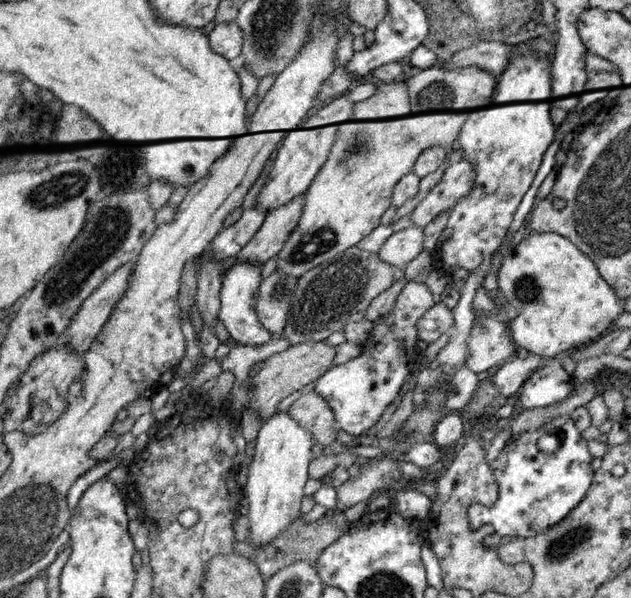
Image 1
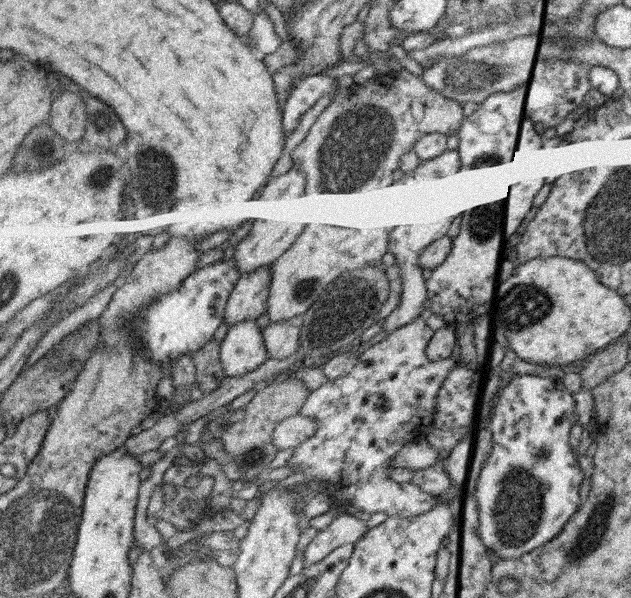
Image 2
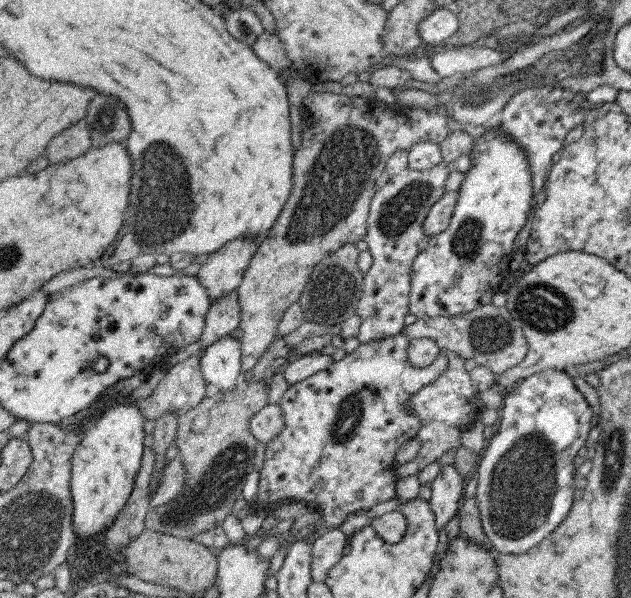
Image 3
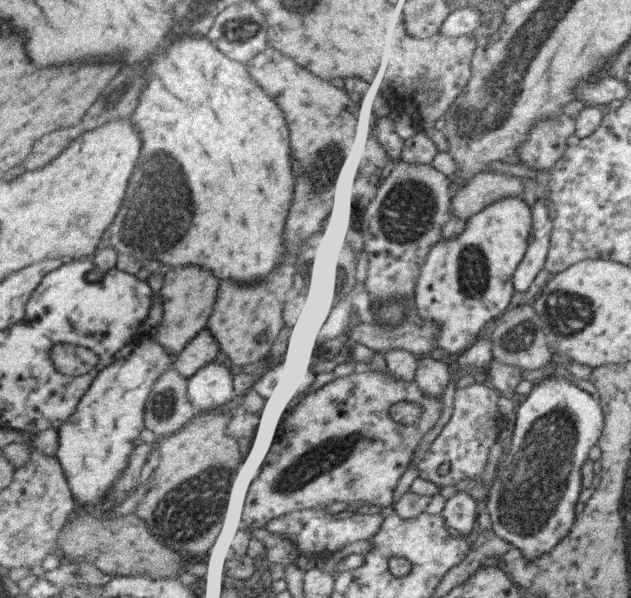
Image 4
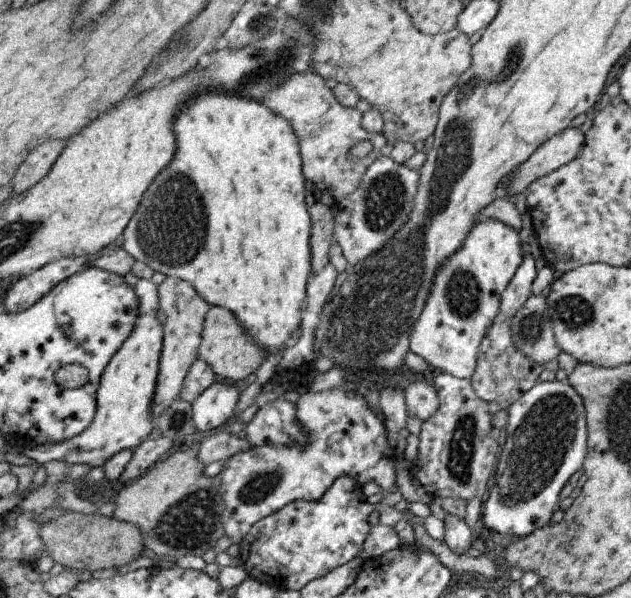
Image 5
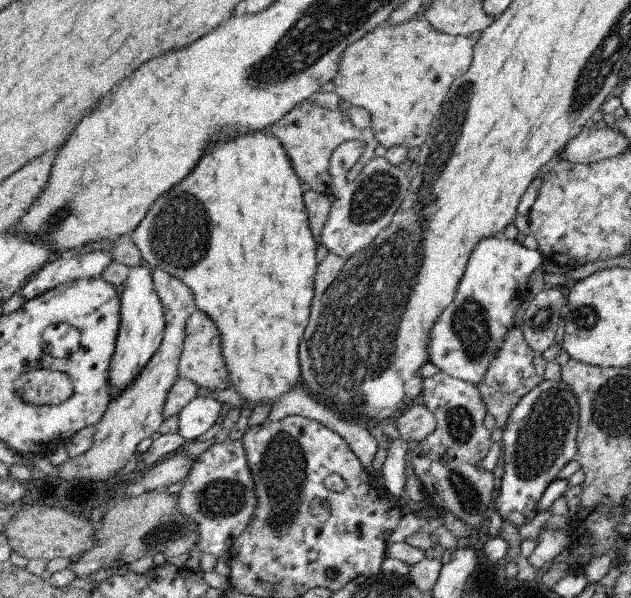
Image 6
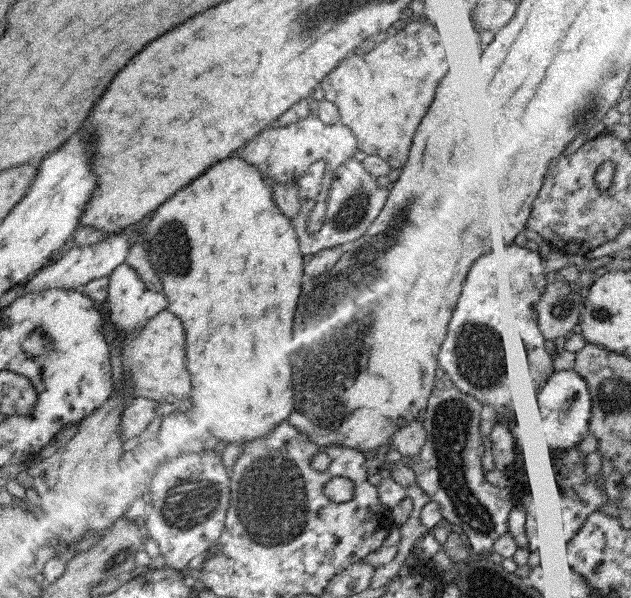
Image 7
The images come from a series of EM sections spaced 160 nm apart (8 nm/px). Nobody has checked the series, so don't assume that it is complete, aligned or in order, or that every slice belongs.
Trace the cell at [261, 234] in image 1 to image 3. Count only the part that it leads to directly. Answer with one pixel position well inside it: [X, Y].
[224, 320]

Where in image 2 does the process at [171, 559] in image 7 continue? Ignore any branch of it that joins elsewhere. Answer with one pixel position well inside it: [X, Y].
[367, 414]

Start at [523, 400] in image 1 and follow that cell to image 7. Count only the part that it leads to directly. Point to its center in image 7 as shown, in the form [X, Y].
[560, 417]

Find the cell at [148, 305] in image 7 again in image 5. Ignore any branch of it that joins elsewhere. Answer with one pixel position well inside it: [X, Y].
[125, 414]

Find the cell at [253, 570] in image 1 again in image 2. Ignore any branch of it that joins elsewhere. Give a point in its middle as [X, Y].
[205, 587]

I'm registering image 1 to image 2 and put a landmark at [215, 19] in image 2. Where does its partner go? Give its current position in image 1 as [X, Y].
[215, 32]

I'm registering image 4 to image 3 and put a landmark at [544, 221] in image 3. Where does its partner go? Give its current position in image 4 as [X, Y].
[555, 224]

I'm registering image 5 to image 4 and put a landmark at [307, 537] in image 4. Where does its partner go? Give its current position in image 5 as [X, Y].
[301, 535]

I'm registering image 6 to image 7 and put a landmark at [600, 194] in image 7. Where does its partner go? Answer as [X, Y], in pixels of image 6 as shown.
[594, 197]

